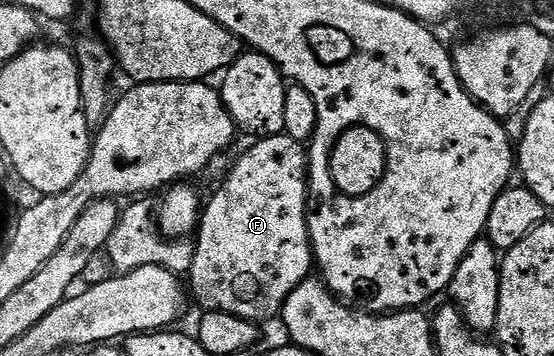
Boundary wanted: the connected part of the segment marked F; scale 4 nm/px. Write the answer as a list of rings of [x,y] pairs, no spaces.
[[[284,133],[269,135],[265,139],[257,139],[254,147],[249,147],[237,159],[237,164],[229,171],[229,176],[221,183],[221,188],[214,193],[204,204],[199,215],[199,222],[195,232],[195,257],[187,276],[188,286],[191,288],[191,295],[197,298],[202,312],[218,311],[219,313],[231,313],[235,317],[262,321],[261,319],[274,319],[280,316],[287,297],[293,290],[310,278],[314,270],[315,260],[313,258],[313,244],[309,241],[309,156],[306,144],[295,141]]]

